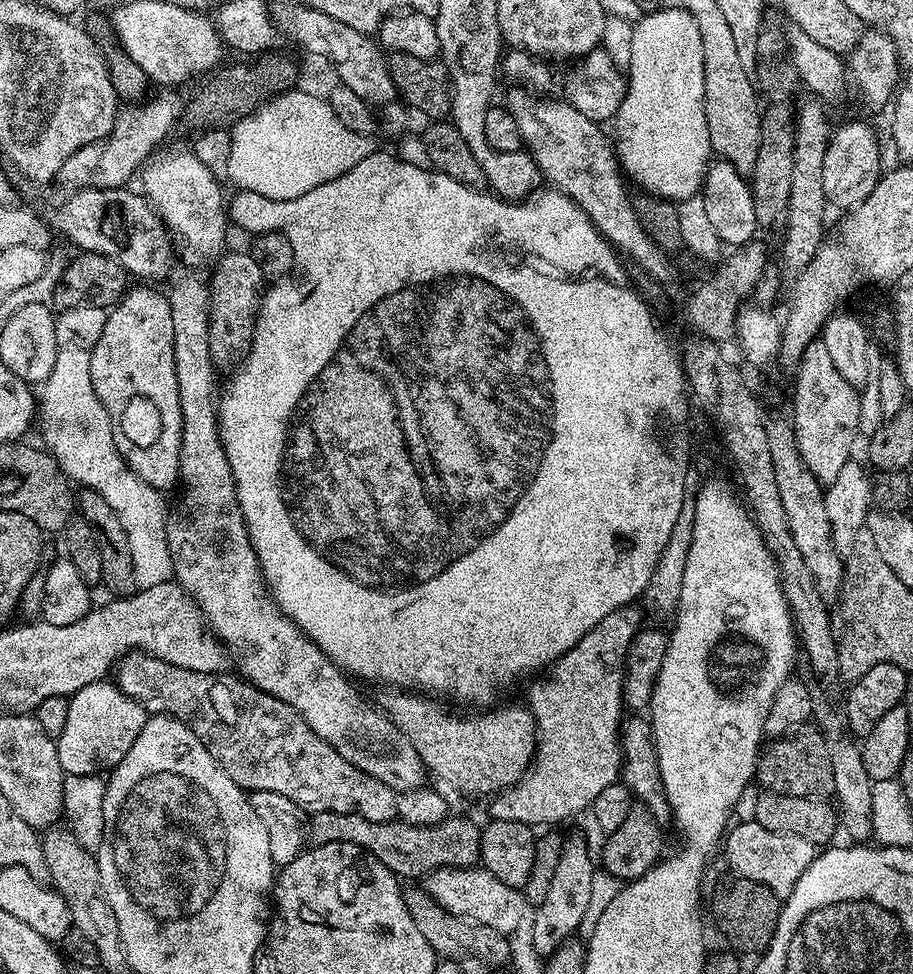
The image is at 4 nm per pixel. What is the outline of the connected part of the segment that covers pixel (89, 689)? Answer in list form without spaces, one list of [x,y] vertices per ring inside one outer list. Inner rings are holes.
[[[107,679],[90,682],[68,697],[66,726],[60,736],[55,737],[58,762],[70,776],[95,776],[116,767],[118,762],[134,746],[134,738],[142,734],[142,726],[149,713],[142,705],[126,695],[120,687]]]

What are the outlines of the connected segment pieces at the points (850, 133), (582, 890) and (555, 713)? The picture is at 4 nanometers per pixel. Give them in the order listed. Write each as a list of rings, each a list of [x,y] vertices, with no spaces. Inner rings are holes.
[[[848,122],[831,131],[822,164],[822,186],[829,203],[840,210],[851,210],[870,196],[880,180],[884,166],[878,142],[862,122]]]
[[[576,836],[563,841],[563,852],[559,856],[558,867],[554,870],[553,881],[546,898],[537,905],[532,920],[532,946],[541,955],[548,957],[562,941],[569,939],[580,927],[590,903],[592,878],[596,865],[584,839]]]
[[[625,606],[623,608],[619,608],[618,610],[614,610],[610,614],[606,614],[606,618],[602,618],[602,622],[598,622],[598,626],[594,626],[591,630],[589,630],[586,634],[582,634],[582,638],[577,642],[569,652],[564,655],[560,656],[558,659],[555,660],[551,664],[551,666],[541,675],[539,678],[541,680],[533,679],[531,683],[532,685],[528,688],[528,701],[526,701],[526,707],[529,712],[532,713],[533,719],[536,721],[536,731],[538,733],[536,737],[536,754],[532,758],[532,763],[529,764],[527,770],[524,771],[524,777],[519,780],[517,784],[512,785],[511,788],[505,788],[503,792],[493,795],[491,797],[490,803],[492,805],[488,808],[488,816],[491,817],[491,819],[494,820],[517,820],[518,822],[522,822],[523,824],[530,824],[533,826],[539,826],[539,824],[560,824],[563,822],[563,820],[568,820],[571,818],[571,816],[576,816],[579,814],[579,812],[587,813],[589,809],[592,807],[592,803],[594,802],[594,798],[598,798],[598,794],[602,794],[602,790],[606,790],[606,786],[610,786],[611,784],[617,783],[621,779],[621,767],[622,767],[622,755],[621,755],[621,727],[622,727],[622,721],[625,719],[626,716],[626,705],[624,700],[624,683],[625,683],[625,677],[623,675],[615,676],[614,673],[618,671],[618,673],[625,667],[625,660],[628,656],[628,648],[631,646],[633,640],[635,639],[638,632],[640,632],[642,628],[642,623],[640,623],[640,612],[638,609],[636,609],[636,606]]]

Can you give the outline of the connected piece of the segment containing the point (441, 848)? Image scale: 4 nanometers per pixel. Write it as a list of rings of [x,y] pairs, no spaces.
[[[314,812],[310,819],[310,840],[313,845],[350,842],[369,852],[397,878],[423,878],[436,868],[471,868],[480,858],[481,825],[456,814],[449,815],[447,820],[437,824],[405,824],[399,818],[390,822],[370,822],[370,818],[362,818],[357,812]]]

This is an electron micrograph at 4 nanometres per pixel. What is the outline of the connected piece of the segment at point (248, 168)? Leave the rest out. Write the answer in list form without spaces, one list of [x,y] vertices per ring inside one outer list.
[[[297,90],[274,96],[265,100],[259,108],[254,109],[246,118],[231,125],[232,145],[230,146],[230,166],[228,176],[237,185],[237,189],[262,194],[275,200],[294,201],[306,190],[314,190],[314,186],[322,186],[342,174],[346,174],[362,158],[374,151],[373,137],[350,129],[343,117],[331,107],[329,101],[322,97],[311,97]]]

